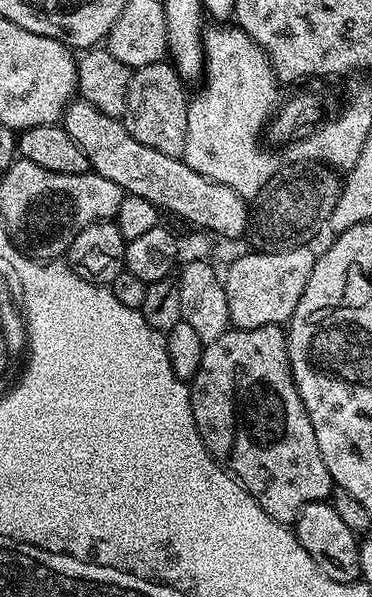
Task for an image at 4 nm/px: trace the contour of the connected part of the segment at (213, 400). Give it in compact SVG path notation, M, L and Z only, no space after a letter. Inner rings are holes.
M281 325L258 326L257 328L237 328L222 333L214 342L204 346L202 362L198 366L198 374L190 381L190 411L194 414L194 422L198 426L198 434L202 438L205 448L210 450L214 459L224 465L238 483L274 518L279 524L288 526L308 503L327 501L333 495L334 485L330 470L326 470L326 462L322 462L322 450L318 450L318 438L314 438L314 426L310 426L310 414L306 414L306 406L298 394L298 386L292 377L290 354L288 353L288 334Z

